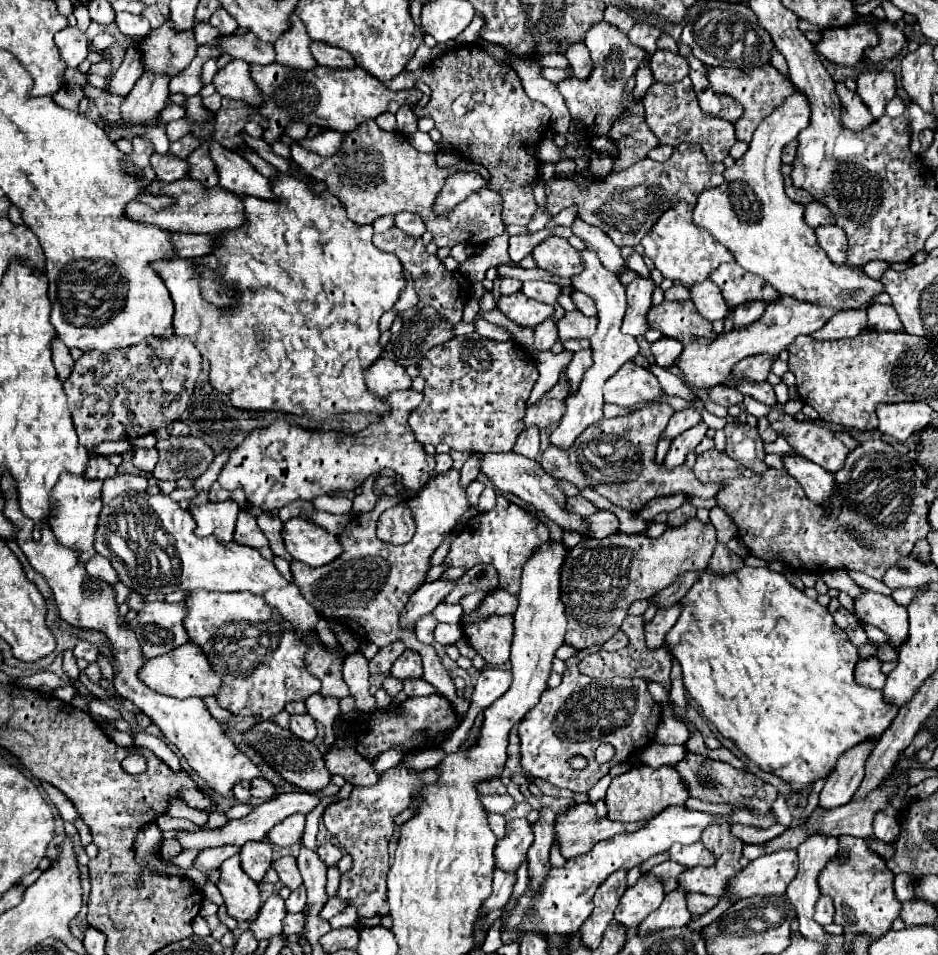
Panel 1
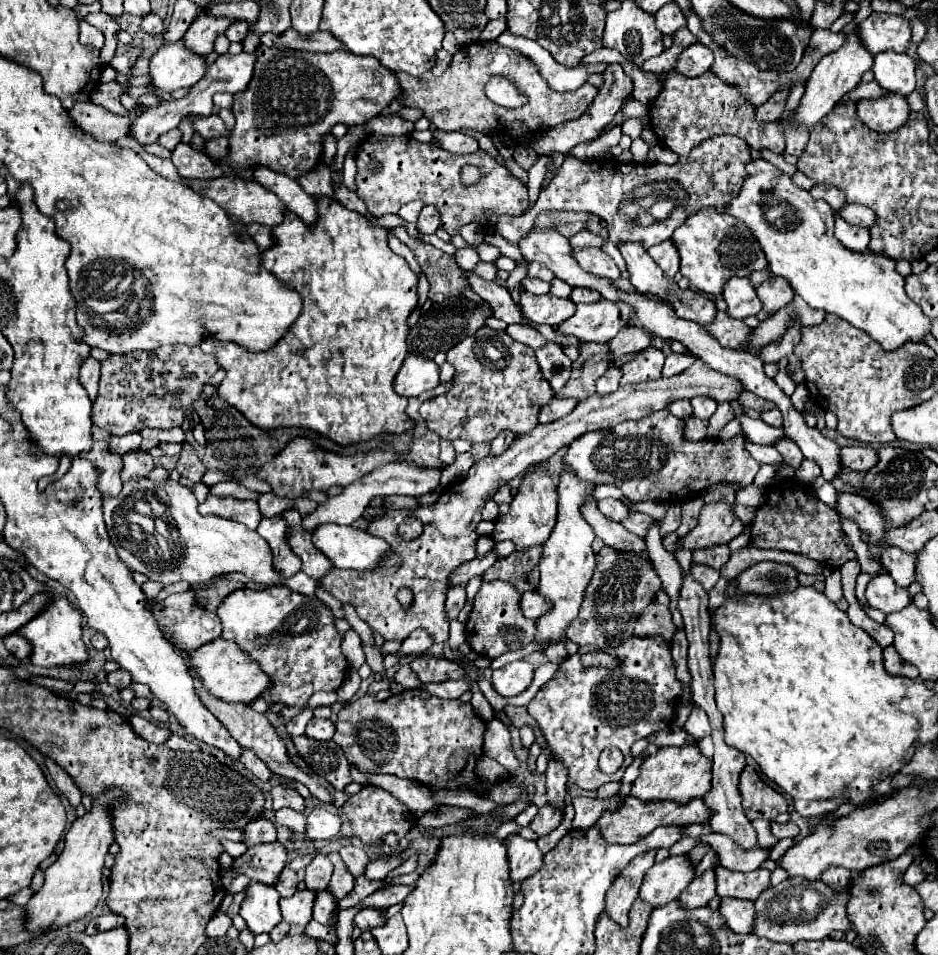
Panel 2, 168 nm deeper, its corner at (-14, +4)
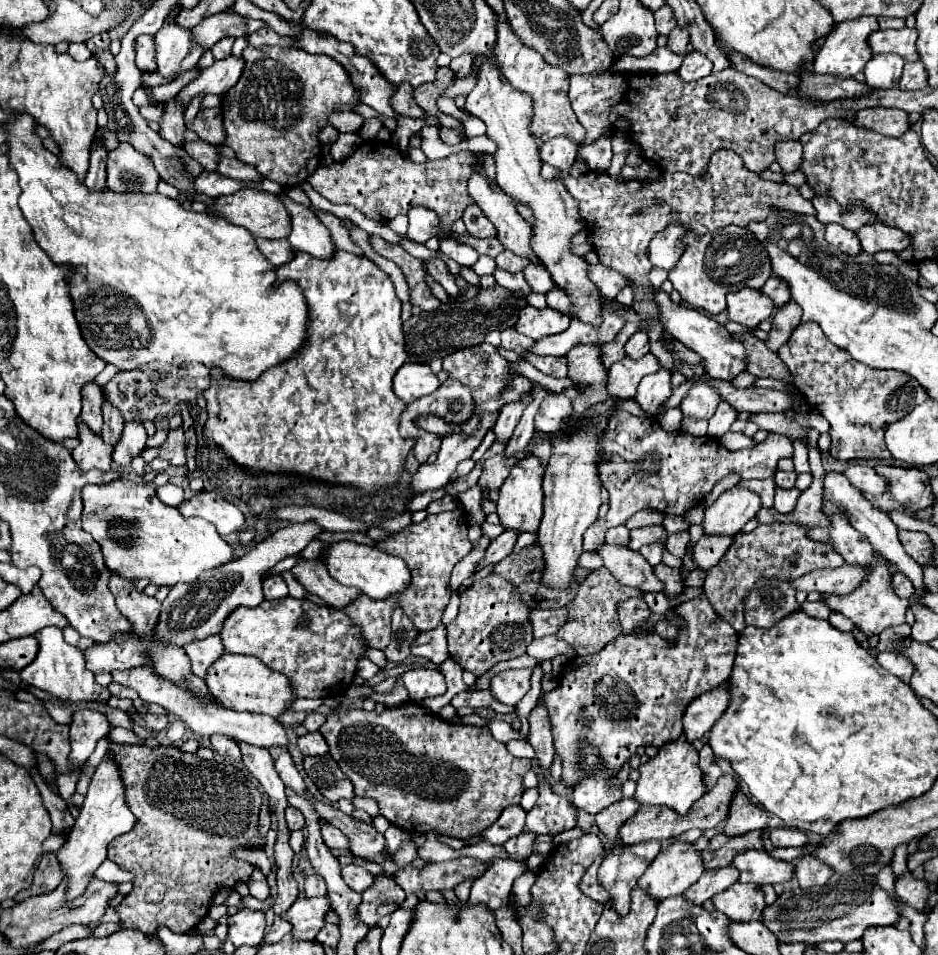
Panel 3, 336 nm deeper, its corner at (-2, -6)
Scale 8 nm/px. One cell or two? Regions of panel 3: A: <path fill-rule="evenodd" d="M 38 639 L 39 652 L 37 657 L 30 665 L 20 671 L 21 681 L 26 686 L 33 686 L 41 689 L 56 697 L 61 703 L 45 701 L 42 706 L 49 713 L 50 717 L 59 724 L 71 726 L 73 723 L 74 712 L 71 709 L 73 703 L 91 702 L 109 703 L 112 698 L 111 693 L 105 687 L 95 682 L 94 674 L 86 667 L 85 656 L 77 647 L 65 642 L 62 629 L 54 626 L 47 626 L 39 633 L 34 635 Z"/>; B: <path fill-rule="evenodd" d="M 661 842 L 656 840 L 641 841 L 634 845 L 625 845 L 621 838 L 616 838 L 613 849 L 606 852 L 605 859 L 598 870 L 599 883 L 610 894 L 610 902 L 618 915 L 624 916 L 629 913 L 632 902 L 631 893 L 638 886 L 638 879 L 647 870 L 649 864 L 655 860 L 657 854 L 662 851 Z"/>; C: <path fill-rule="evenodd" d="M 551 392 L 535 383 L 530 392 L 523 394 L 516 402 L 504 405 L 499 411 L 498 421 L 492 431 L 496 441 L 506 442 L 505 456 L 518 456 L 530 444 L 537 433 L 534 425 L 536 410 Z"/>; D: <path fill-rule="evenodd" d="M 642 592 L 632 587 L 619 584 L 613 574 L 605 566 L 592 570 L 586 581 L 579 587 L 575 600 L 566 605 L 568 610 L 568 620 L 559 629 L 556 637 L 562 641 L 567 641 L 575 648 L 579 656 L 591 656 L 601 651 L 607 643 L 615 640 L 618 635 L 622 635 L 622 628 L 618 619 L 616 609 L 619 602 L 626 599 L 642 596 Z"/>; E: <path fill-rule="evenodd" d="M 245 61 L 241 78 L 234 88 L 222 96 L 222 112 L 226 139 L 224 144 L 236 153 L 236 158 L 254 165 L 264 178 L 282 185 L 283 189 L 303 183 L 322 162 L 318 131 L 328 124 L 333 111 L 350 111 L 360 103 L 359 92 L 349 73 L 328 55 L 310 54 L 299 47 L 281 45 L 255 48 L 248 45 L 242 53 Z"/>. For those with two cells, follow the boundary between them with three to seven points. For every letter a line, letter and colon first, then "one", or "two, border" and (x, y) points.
A: one
B: one
C: two, border (531, 390), (530, 402), (522, 410), (522, 414), (508, 442)
D: one
E: one

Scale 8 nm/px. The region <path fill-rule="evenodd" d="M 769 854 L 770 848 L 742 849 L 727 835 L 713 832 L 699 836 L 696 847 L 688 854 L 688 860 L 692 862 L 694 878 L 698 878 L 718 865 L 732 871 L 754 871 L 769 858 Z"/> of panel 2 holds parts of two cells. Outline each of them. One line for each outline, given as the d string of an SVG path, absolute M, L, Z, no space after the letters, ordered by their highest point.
M707 833L699 836L696 846L706 846L715 850L718 864L732 871L749 872L759 869L761 863L769 858L770 848L757 846L742 849L734 841L721 833Z
M696 846L689 852L688 860L692 862L694 878L701 877L705 871L719 865L715 850L708 849L706 846Z

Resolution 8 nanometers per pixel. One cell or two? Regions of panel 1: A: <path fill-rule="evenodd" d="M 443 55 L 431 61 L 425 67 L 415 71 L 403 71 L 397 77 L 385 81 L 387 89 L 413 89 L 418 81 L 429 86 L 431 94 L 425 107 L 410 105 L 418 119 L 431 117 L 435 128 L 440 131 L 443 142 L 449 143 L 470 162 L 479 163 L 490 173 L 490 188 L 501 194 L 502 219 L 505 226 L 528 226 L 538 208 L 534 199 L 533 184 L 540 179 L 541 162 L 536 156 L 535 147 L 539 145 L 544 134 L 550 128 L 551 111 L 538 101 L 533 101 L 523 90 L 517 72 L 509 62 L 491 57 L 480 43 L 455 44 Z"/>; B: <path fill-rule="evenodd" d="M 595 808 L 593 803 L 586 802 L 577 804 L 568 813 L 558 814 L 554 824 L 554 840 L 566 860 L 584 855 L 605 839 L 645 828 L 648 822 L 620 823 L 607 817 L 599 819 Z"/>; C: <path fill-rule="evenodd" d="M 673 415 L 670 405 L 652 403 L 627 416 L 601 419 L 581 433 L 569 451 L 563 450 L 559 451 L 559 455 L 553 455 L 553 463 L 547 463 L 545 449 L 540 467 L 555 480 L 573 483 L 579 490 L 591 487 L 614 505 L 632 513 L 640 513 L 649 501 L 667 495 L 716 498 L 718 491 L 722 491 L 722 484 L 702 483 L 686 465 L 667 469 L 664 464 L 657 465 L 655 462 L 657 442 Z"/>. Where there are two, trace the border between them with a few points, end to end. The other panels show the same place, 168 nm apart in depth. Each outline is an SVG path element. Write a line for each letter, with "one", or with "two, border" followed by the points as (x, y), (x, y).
A: one
B: one
C: one

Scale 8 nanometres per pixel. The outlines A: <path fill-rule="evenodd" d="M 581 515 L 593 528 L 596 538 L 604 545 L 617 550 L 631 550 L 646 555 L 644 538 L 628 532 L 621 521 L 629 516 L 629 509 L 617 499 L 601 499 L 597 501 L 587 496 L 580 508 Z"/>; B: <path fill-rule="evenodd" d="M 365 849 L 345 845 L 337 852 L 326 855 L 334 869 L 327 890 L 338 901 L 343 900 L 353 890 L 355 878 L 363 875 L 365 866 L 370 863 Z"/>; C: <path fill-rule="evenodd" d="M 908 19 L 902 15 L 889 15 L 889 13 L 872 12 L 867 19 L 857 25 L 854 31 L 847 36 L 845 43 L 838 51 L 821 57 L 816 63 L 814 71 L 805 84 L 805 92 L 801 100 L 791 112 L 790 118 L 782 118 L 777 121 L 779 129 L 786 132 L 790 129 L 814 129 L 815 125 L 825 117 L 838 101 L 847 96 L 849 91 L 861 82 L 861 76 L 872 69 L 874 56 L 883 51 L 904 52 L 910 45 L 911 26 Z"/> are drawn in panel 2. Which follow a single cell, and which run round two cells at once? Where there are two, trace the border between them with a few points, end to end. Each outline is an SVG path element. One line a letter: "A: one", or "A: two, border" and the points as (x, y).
A: two, border (598, 501), (596, 503), (597, 507), (608, 518), (620, 522)
B: two, border (338, 853), (346, 868), (356, 877)
C: two, border (855, 30), (857, 39), (873, 56)

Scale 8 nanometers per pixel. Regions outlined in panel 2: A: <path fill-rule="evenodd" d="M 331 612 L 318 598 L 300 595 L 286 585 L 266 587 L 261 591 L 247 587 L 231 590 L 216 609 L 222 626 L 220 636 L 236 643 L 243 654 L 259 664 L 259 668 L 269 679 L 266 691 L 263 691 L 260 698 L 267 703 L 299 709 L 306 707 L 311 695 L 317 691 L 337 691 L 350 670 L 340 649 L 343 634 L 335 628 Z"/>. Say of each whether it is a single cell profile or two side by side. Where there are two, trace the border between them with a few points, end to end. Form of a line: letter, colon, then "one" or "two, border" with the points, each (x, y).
A: one

